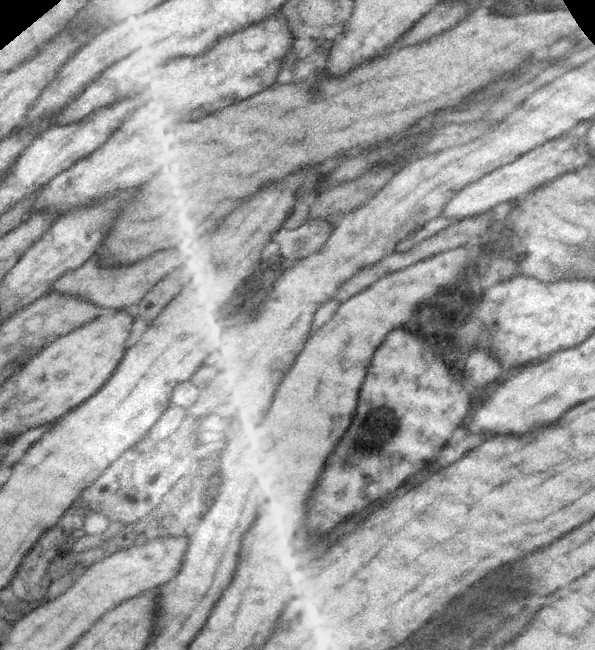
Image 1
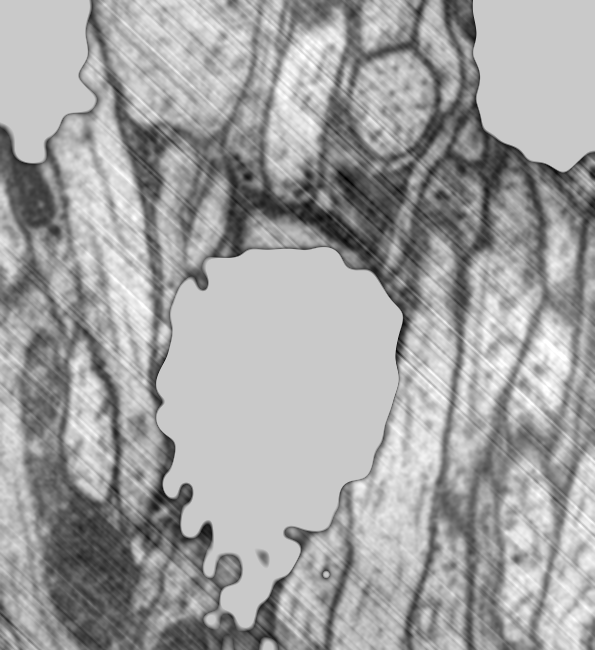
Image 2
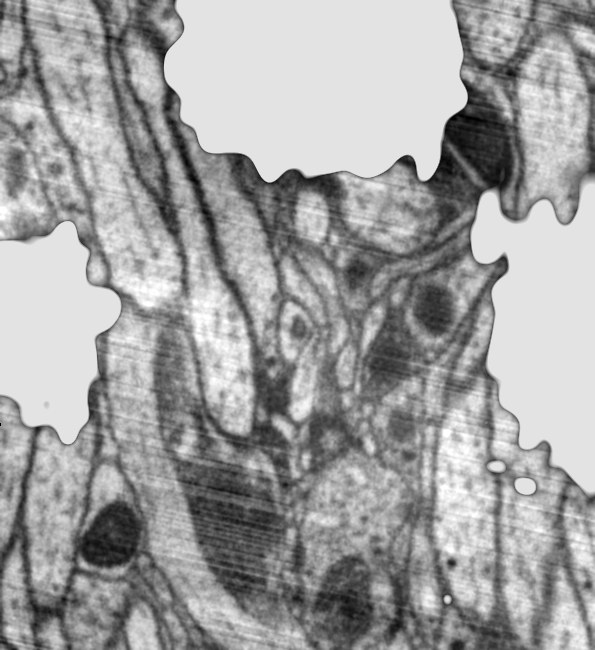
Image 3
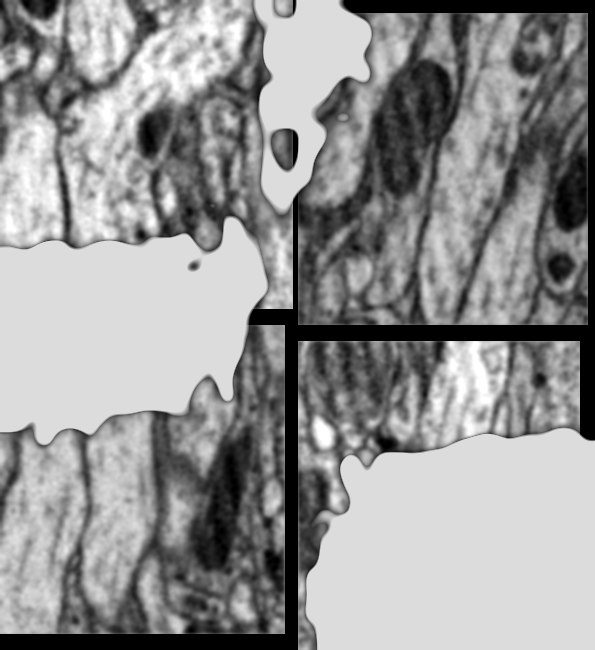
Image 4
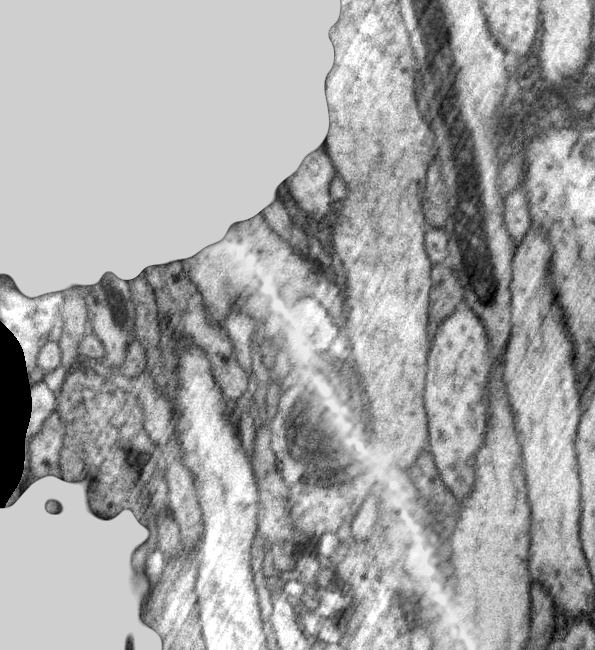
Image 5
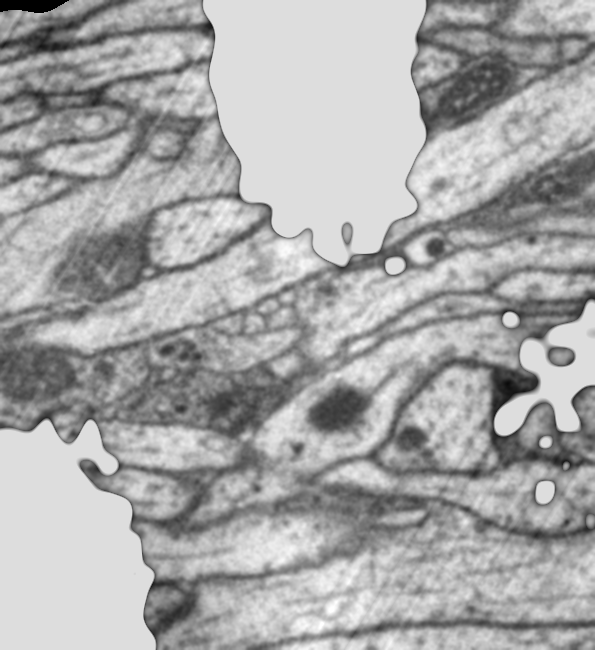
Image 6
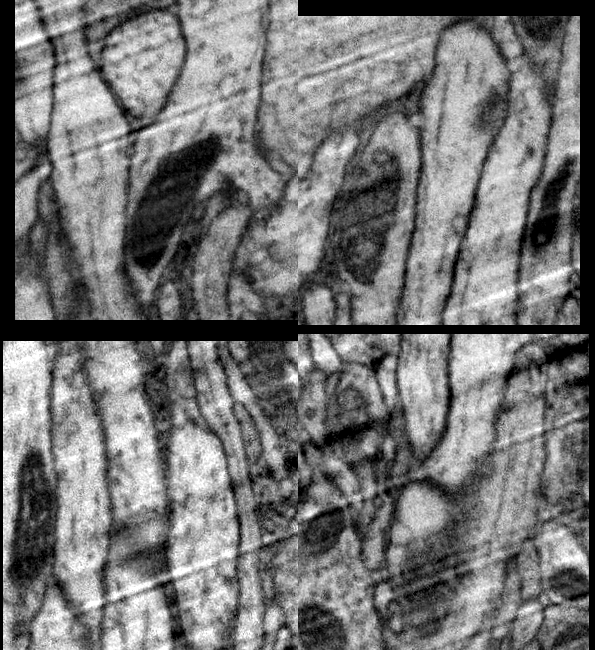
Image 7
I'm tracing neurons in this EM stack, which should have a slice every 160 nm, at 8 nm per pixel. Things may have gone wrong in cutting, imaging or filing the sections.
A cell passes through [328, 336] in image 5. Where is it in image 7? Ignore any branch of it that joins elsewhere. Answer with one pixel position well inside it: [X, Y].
[318, 313]

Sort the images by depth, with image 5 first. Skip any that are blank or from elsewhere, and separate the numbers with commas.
5, 4, 7, 3, 2, 6, 1

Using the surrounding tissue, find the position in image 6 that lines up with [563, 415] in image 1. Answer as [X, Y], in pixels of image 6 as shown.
[566, 519]

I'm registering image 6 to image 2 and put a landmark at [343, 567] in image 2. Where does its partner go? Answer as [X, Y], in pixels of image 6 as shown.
[178, 511]

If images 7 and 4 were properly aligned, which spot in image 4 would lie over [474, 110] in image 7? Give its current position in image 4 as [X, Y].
[522, 45]

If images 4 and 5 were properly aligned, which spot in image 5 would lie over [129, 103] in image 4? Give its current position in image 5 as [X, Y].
[534, 155]

